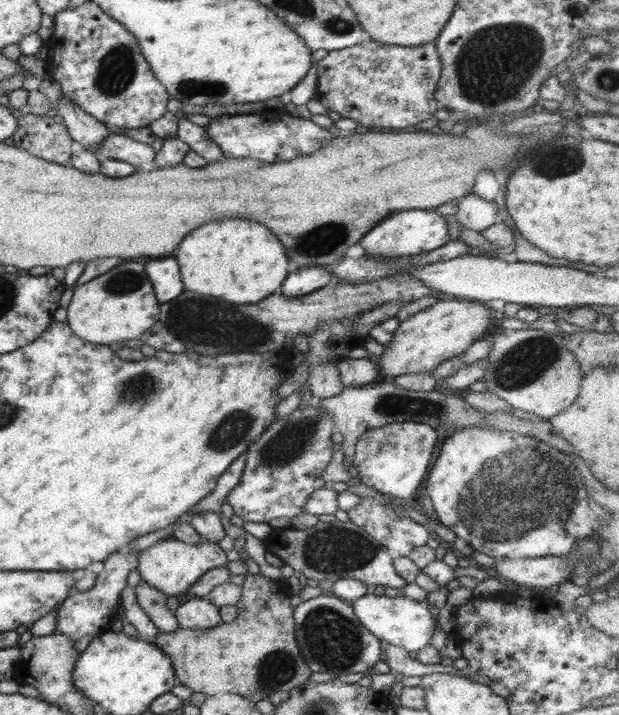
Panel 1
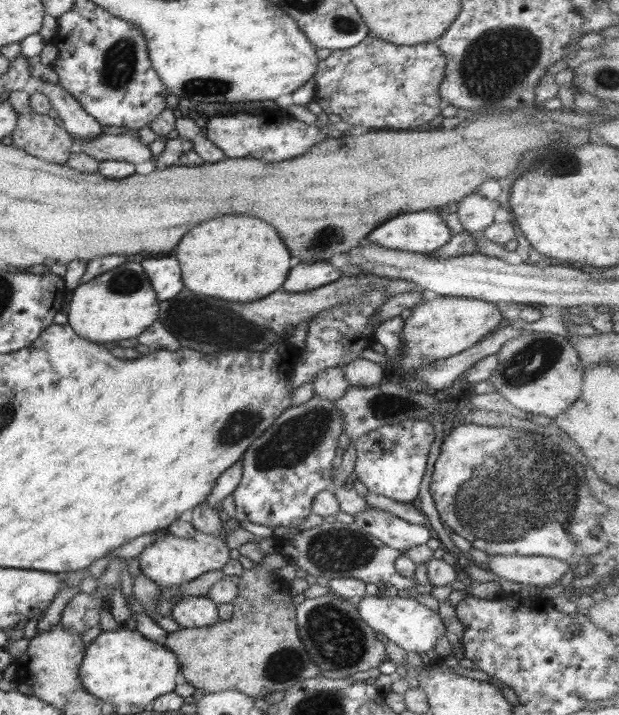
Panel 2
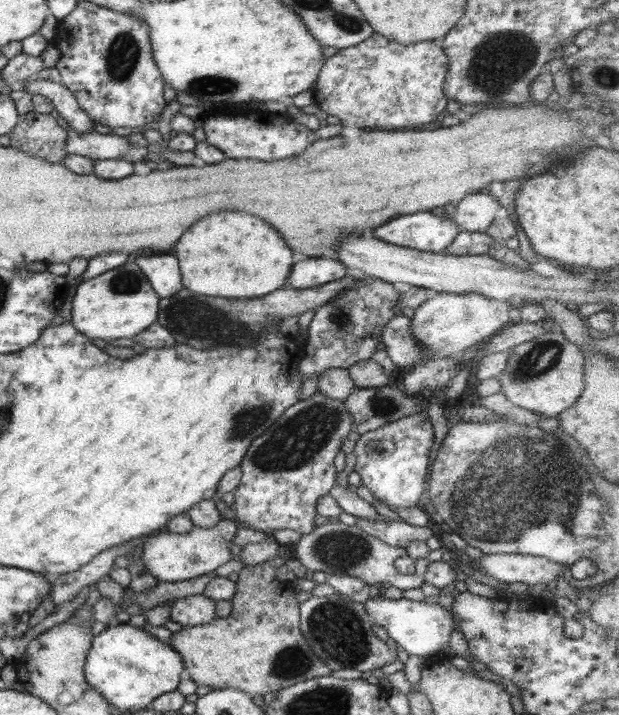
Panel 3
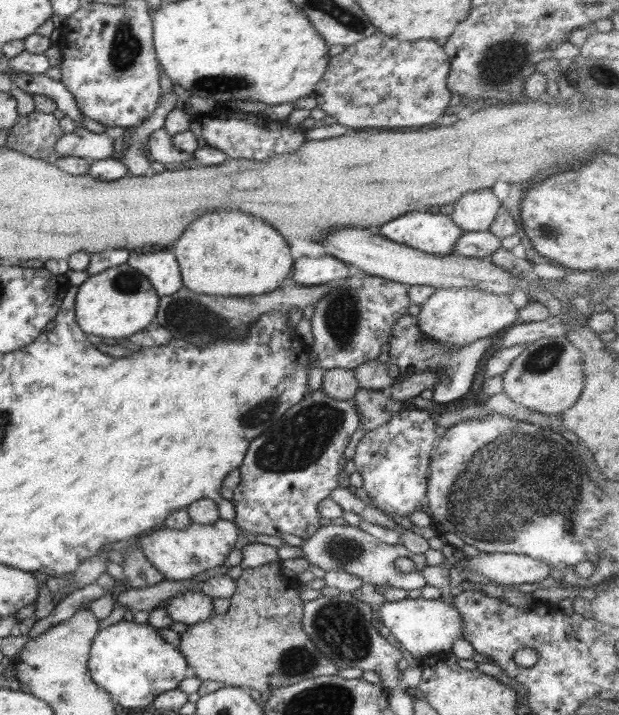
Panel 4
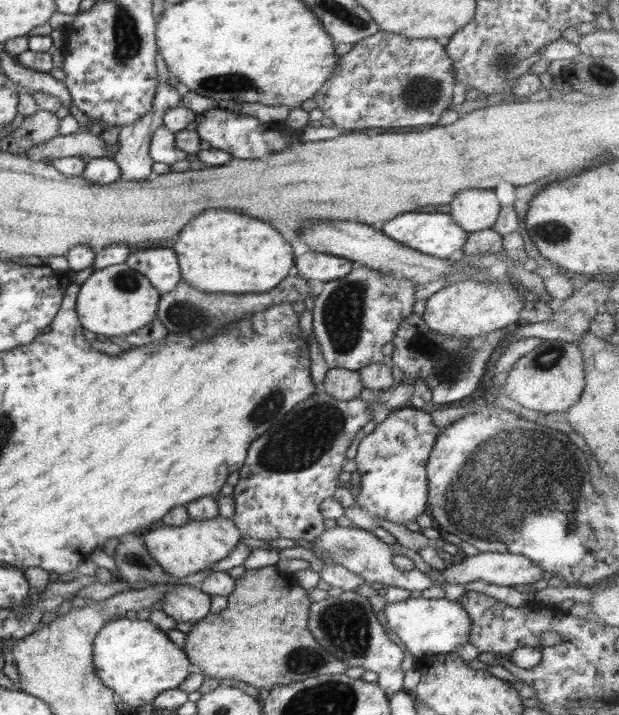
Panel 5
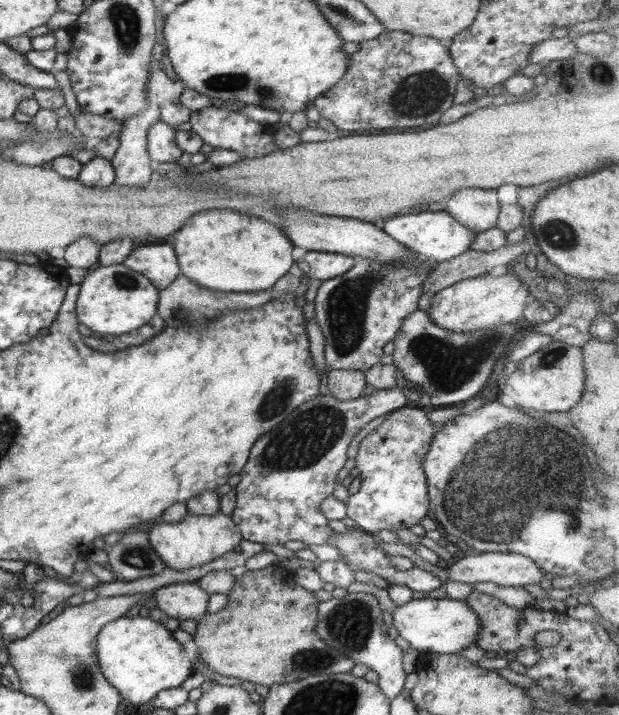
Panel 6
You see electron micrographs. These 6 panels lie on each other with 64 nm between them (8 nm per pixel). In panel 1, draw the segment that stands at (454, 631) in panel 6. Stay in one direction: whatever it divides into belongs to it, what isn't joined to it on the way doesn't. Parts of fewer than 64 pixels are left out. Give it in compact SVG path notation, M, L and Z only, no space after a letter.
M367 594L353 600L350 604L359 623L372 635L388 644L404 648L408 652L418 652L430 645L430 639L438 624L438 621L432 617L427 601L415 601L406 596L388 597Z

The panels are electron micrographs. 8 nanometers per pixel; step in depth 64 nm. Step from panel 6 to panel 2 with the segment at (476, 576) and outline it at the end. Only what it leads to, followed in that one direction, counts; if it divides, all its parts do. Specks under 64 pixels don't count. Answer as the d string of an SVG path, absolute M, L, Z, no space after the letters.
M489 555L483 567L504 580L542 588L557 584L562 576L573 569L567 562L555 558L524 555Z

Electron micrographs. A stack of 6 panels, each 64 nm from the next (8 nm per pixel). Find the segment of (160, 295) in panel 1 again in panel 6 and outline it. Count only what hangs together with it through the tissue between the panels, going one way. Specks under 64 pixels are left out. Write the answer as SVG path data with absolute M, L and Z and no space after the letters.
M148 244L140 248L136 246L122 263L126 268L146 276L158 291L170 287L180 276L176 254L170 244Z

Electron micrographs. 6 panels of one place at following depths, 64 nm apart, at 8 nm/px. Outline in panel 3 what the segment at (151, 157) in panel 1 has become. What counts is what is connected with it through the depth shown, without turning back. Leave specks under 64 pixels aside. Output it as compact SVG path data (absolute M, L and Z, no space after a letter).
M69 130L65 140L67 154L77 154L93 161L120 160L136 164L145 161L150 152L143 143L133 142L130 137L117 136L113 133L74 132Z

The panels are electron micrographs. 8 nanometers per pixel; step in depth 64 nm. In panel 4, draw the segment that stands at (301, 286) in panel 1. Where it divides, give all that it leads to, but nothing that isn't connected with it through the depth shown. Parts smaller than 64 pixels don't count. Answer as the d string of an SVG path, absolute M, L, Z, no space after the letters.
M304 256L293 262L293 267L292 281L308 287L340 282L340 280L352 276L355 271L350 265L332 256L322 258Z

